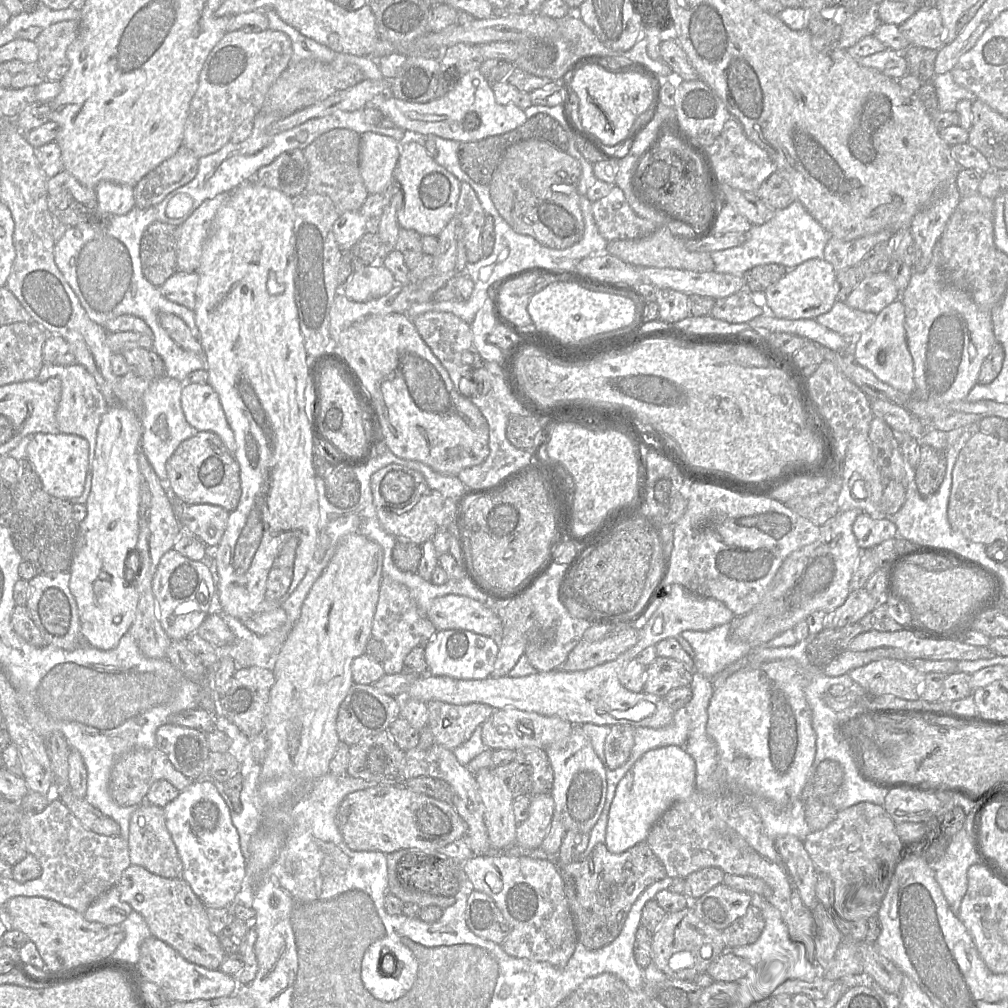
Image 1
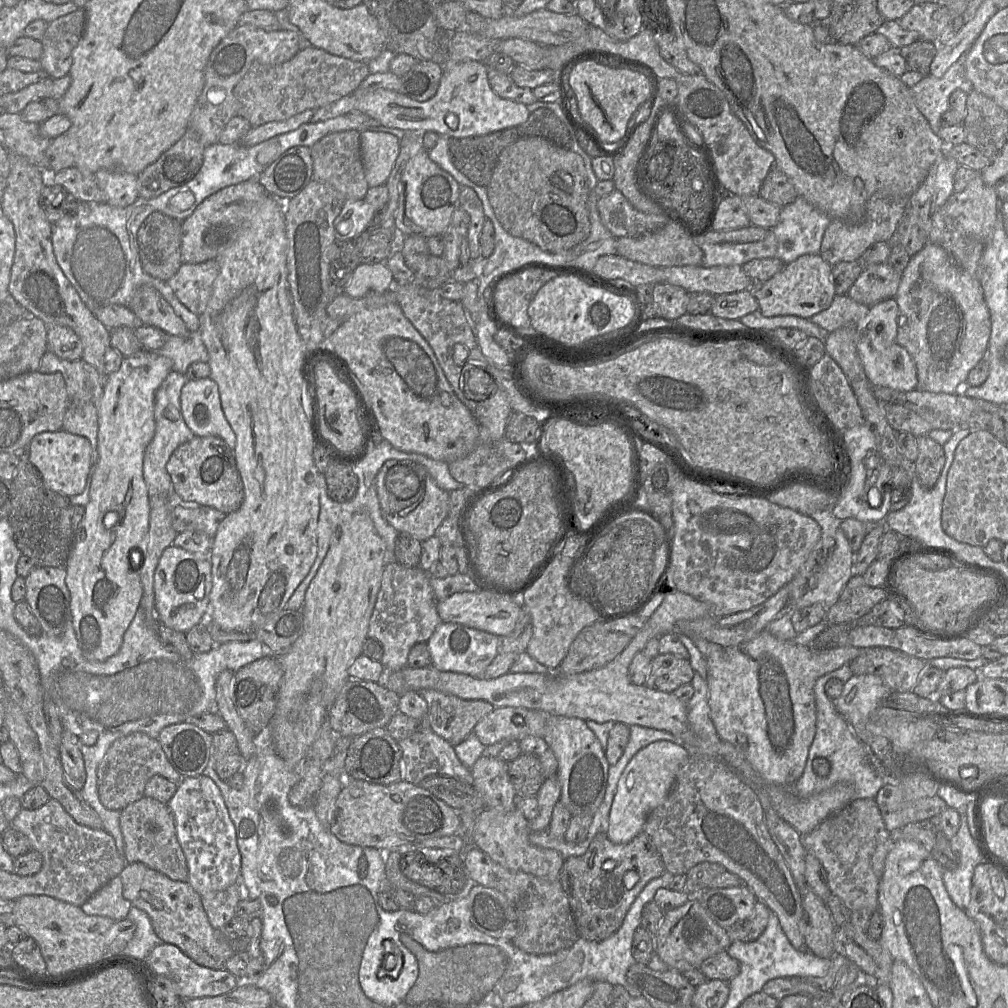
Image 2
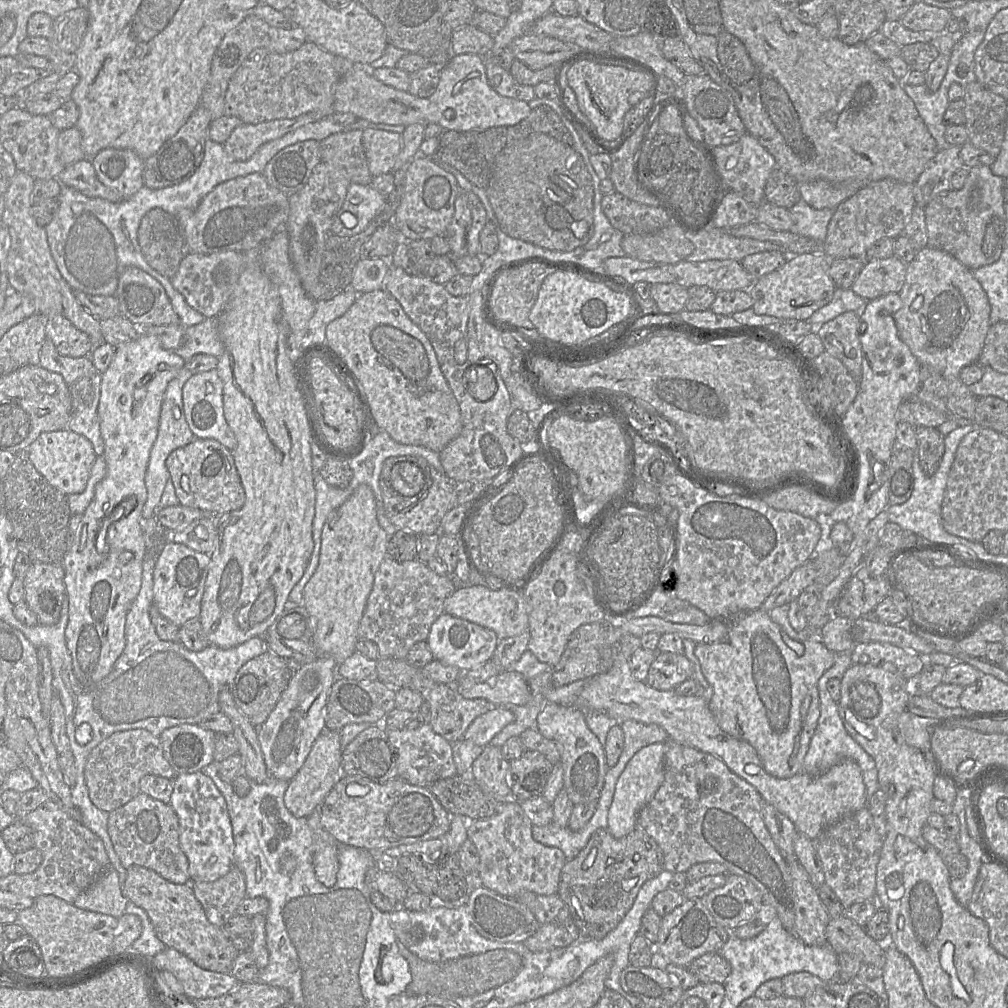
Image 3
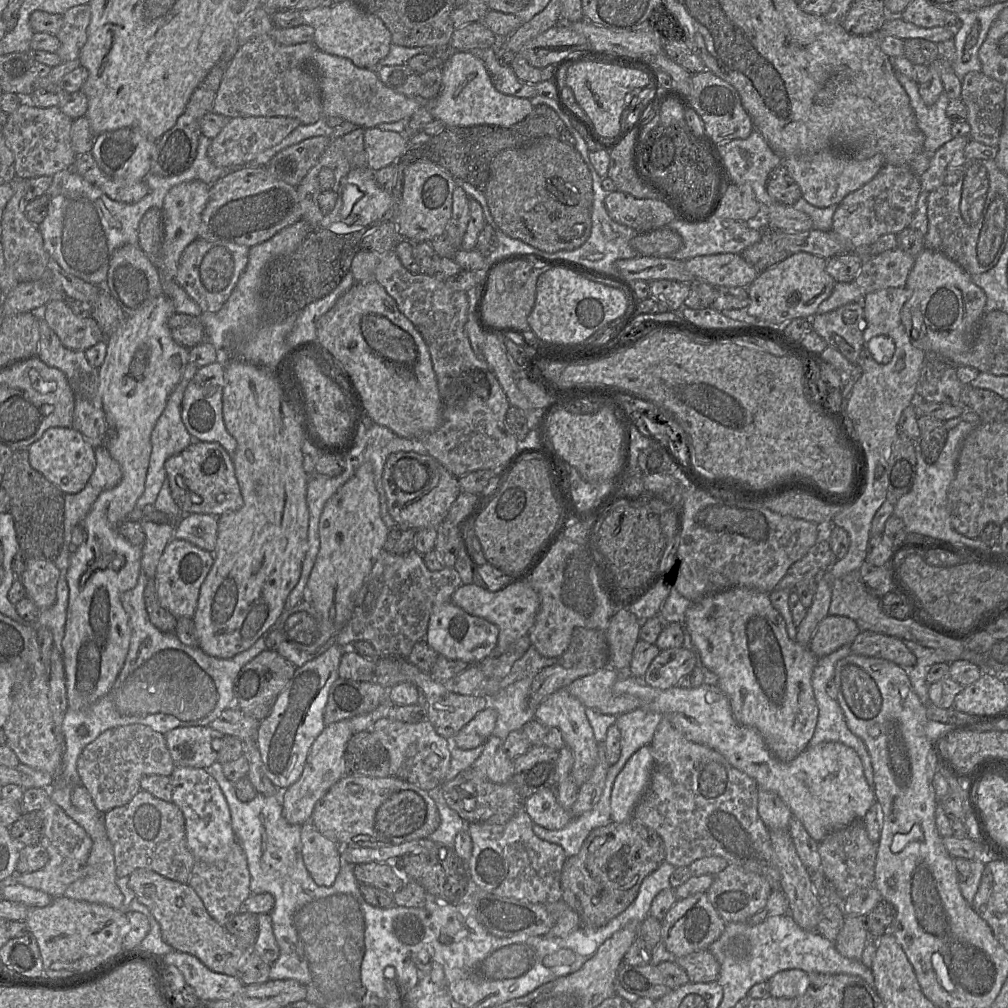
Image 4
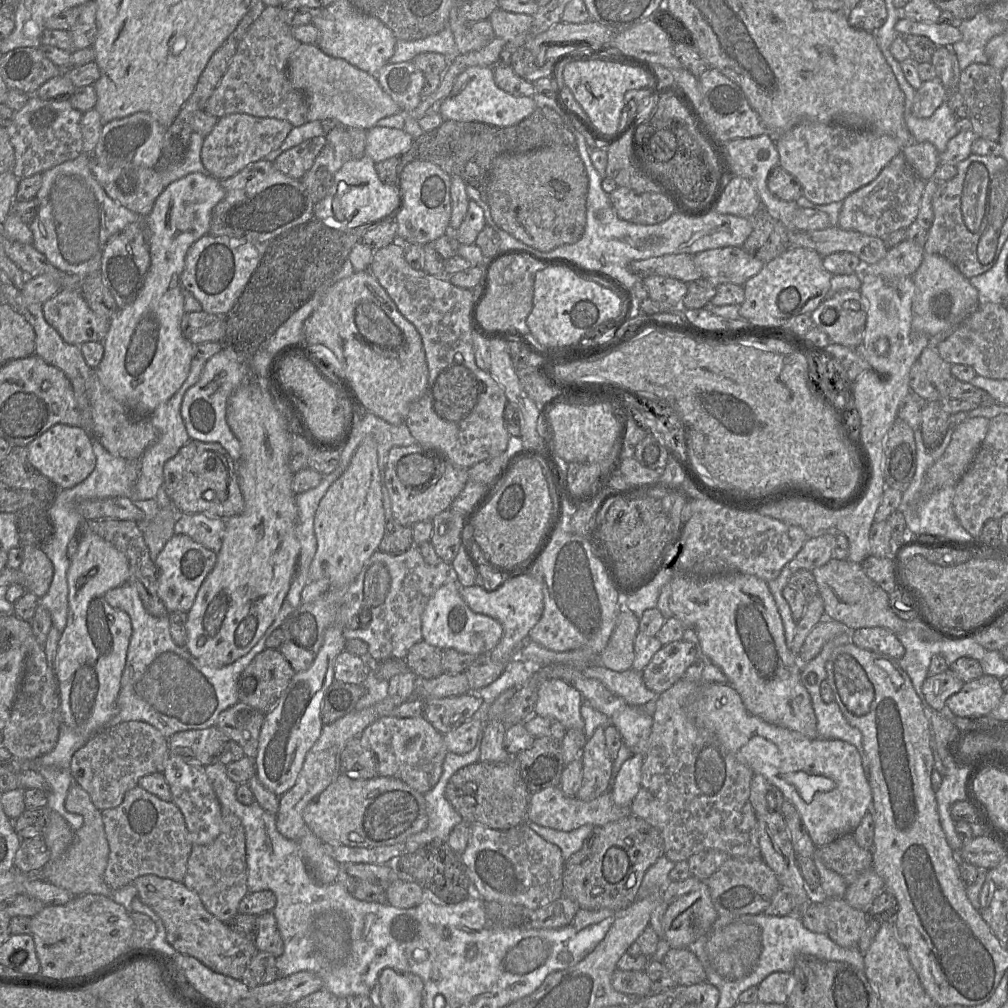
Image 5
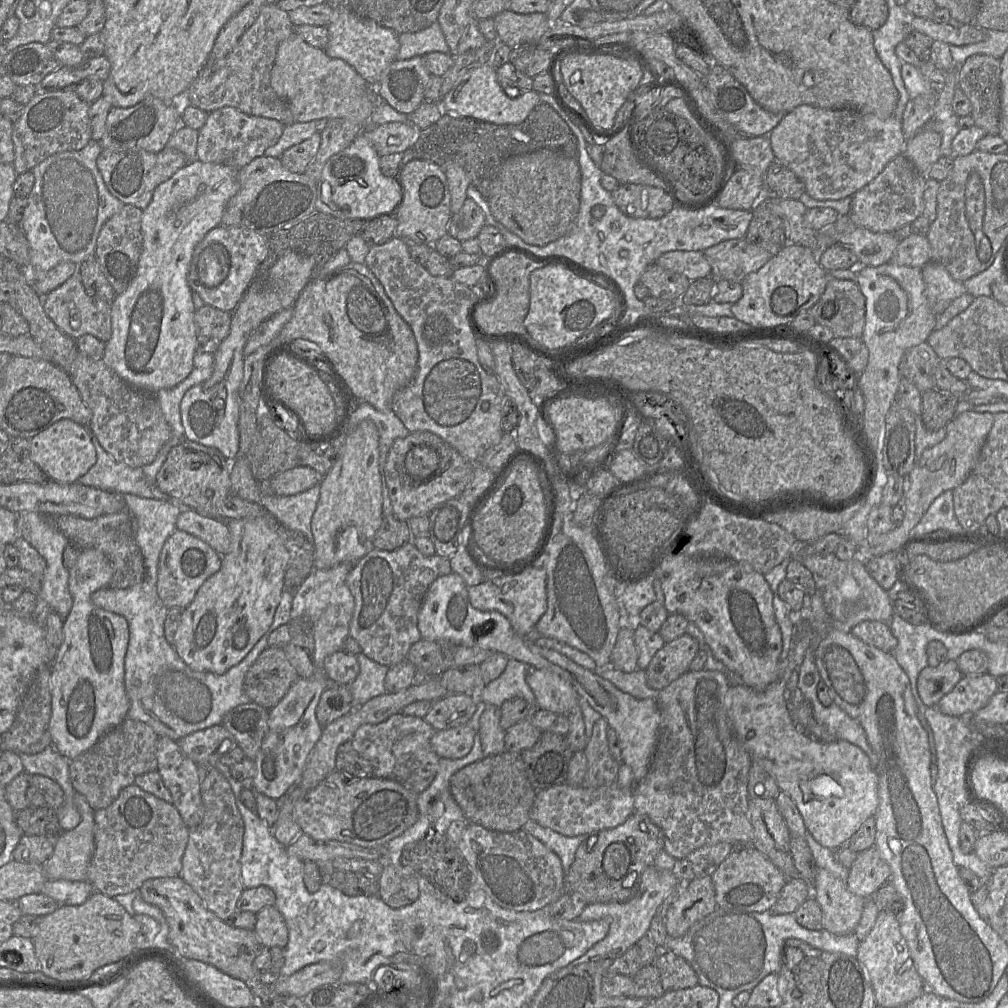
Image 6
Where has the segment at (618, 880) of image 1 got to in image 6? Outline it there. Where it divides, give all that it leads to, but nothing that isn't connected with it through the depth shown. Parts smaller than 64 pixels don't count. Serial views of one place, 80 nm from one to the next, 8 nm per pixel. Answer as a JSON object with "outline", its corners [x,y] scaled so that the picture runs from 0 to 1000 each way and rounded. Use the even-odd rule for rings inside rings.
{"outline":[[[629,806],[622,813],[609,821],[586,826],[573,839],[569,854],[560,873],[560,885],[572,889],[582,898],[589,896],[619,896],[633,884],[638,864],[646,858],[652,848],[659,843],[657,823],[640,808]]]}

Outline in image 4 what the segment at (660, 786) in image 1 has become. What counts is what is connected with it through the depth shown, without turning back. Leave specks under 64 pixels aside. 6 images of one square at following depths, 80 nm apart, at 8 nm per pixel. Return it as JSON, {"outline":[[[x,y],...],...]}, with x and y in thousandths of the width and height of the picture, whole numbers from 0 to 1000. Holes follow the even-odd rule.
{"outline":[[[644,739],[632,744],[612,769],[606,787],[606,814],[620,815],[628,809],[645,774],[648,751]]]}

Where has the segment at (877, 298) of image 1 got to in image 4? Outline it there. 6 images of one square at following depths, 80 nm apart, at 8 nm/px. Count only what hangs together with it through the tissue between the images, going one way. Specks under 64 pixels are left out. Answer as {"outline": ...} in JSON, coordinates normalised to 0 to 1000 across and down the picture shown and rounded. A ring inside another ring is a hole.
{"outline":[[[889,245],[857,257],[848,281],[858,292],[879,287],[898,285],[909,255]]]}

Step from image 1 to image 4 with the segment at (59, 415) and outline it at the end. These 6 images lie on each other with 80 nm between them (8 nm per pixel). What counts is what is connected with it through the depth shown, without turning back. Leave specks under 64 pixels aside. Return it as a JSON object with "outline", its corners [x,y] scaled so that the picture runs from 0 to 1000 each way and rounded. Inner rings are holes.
{"outline":[[[40,313],[39,329],[40,336],[36,353],[47,363],[63,369],[72,388],[74,402],[71,425],[78,428],[93,445],[104,442],[107,433],[107,422],[99,393],[97,366],[89,362],[83,348],[72,348],[63,343],[55,329]]]}

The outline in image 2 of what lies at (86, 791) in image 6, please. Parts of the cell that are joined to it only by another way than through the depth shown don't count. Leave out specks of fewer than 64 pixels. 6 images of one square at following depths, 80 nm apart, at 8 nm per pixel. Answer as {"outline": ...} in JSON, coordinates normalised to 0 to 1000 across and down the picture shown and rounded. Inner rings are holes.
{"outline":[[[141,726],[118,732],[108,741],[96,762],[99,796],[108,804],[120,805],[143,790],[144,779],[153,769],[161,770],[174,778],[183,772],[168,756],[157,733]]]}

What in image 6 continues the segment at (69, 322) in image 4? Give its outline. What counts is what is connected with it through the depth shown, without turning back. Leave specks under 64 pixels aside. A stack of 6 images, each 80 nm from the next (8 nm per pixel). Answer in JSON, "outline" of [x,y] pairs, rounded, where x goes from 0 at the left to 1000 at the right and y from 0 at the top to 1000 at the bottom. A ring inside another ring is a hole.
{"outline":[[[77,271],[72,272],[62,283],[43,295],[43,306],[48,314],[63,331],[76,337],[89,331],[105,340],[111,332],[111,302],[88,294]]]}

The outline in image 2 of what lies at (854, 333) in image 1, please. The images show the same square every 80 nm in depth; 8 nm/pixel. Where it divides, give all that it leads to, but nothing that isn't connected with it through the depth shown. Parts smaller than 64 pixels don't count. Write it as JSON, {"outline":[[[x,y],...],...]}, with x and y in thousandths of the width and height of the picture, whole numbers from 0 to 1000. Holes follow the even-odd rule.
{"outline":[[[829,292],[824,303],[806,313],[804,317],[821,329],[825,329],[839,322],[849,322],[859,313],[862,306],[847,299],[840,292]]]}

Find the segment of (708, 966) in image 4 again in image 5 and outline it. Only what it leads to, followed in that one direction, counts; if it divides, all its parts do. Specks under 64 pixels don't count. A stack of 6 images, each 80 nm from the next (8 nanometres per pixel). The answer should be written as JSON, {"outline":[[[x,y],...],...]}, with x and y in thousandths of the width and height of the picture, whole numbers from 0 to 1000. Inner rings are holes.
{"outline":[[[666,940],[656,954],[666,964],[673,978],[685,978],[701,974],[696,955],[682,940]]]}

